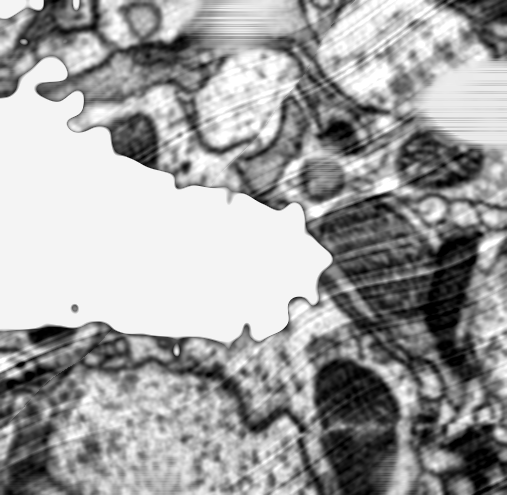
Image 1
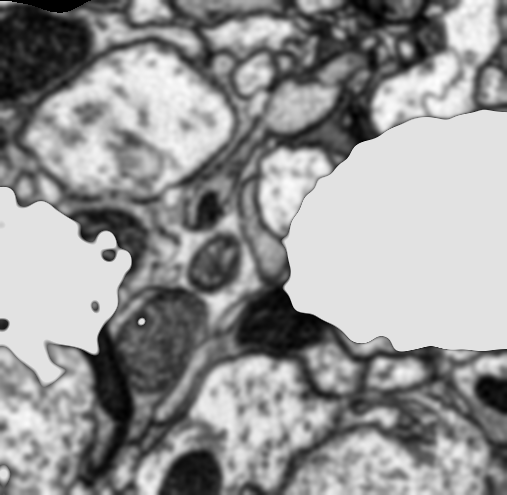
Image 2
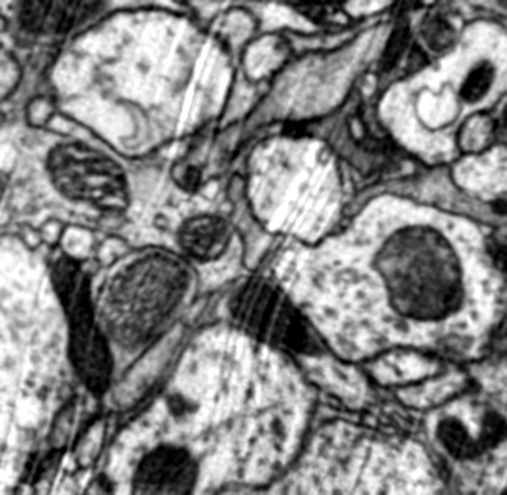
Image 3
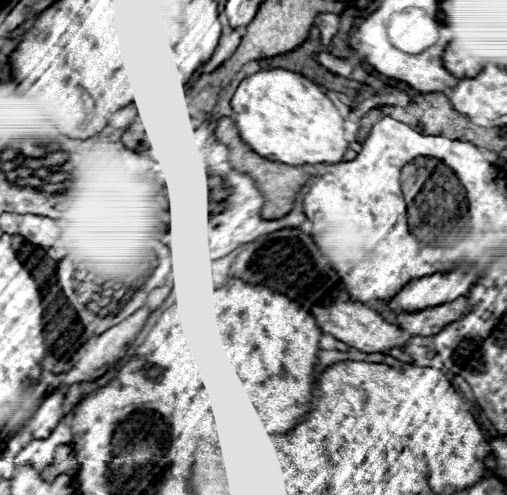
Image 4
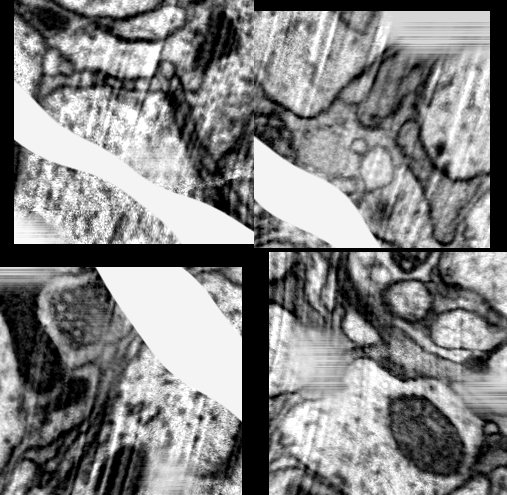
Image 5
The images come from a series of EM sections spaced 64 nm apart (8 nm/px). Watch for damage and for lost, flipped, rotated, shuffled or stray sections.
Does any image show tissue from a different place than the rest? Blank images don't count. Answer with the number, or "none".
none

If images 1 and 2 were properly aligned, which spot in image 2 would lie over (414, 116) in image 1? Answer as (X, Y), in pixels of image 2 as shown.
(132, 199)

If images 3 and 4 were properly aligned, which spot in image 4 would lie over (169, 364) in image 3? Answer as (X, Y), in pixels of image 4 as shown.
(140, 337)

